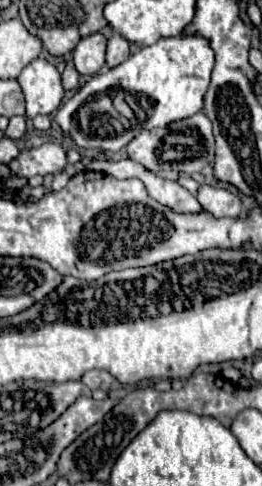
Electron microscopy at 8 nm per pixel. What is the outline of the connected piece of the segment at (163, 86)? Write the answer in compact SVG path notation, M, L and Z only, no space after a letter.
M183 33L183 35L177 35L177 37L159 39L155 45L137 49L127 61L119 63L117 67L103 69L99 75L95 75L89 81L85 81L77 89L77 93L73 97L69 97L63 103L63 107L57 111L55 121L61 127L61 131L65 135L71 135L75 145L79 145L83 149L119 151L115 147L101 147L101 139L99 139L99 143L93 139L93 145L91 145L91 135L85 135L83 131L73 131L71 117L75 117L77 109L81 105L85 105L89 101L89 97L93 97L97 93L103 93L105 89L111 89L111 87L119 87L119 89L123 89L127 93L143 93L153 103L153 113L143 123L143 129L165 127L165 125L169 125L173 121L187 119L187 117L191 117L191 115L201 111L201 107L203 107L201 99L203 99L203 95L205 95L207 87L209 87L213 61L215 61L213 49L209 47L209 41L205 41L203 37L189 37L189 35Z

